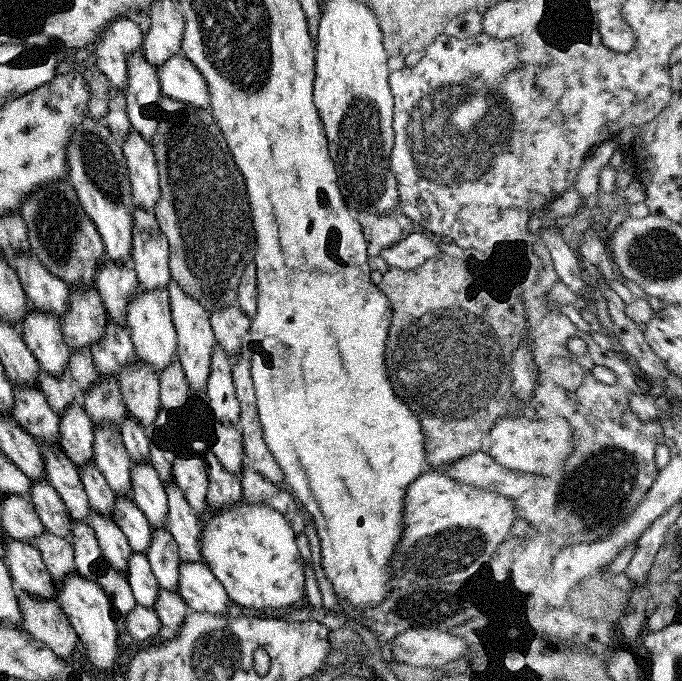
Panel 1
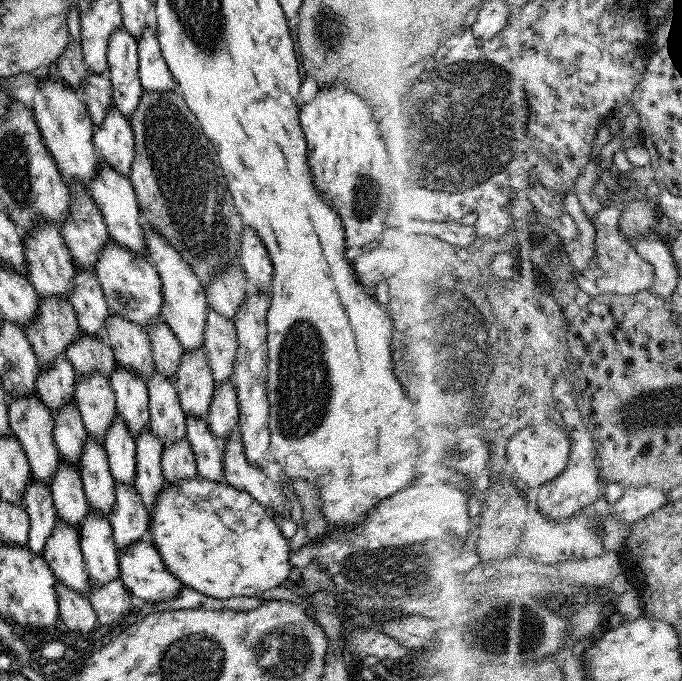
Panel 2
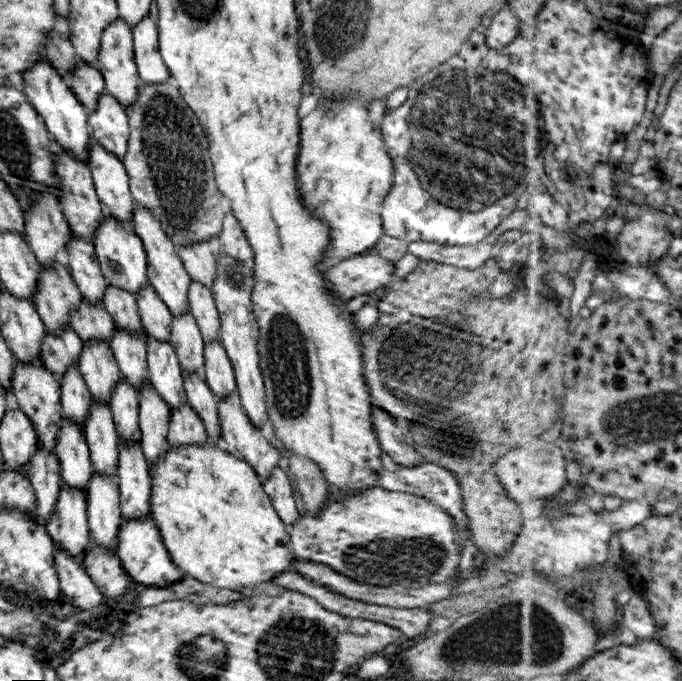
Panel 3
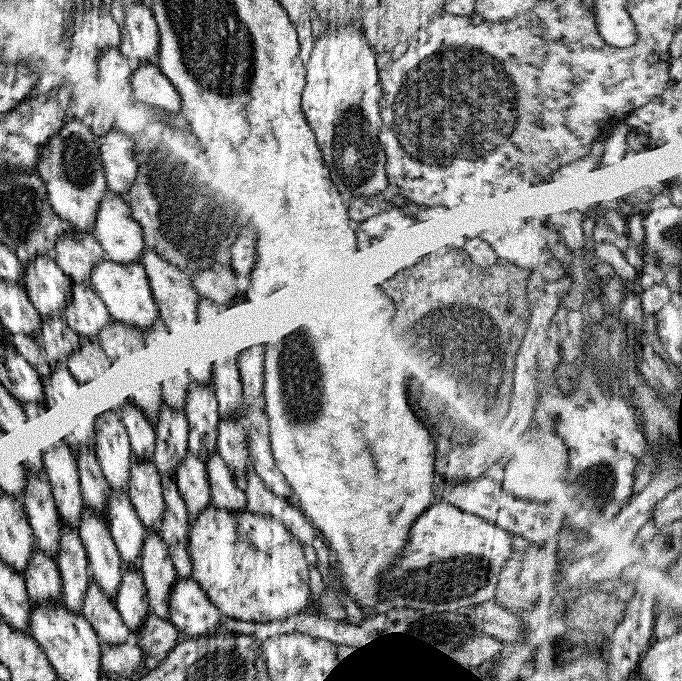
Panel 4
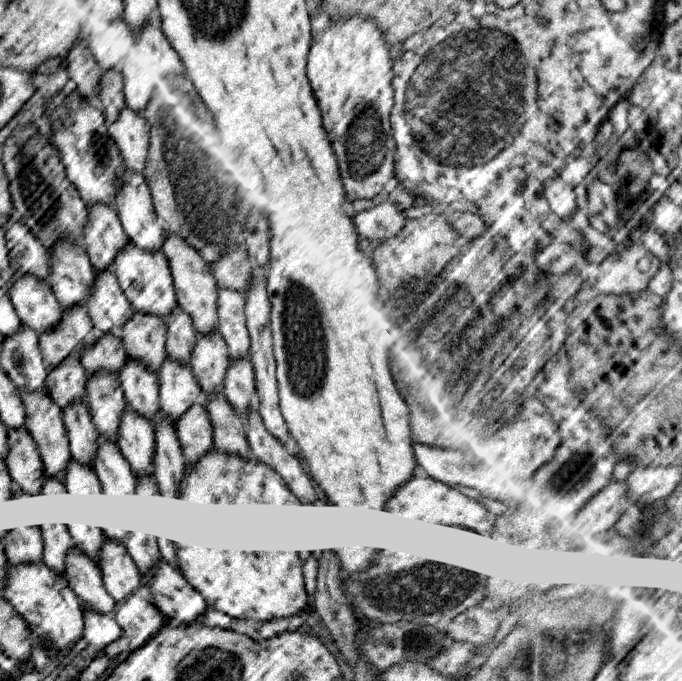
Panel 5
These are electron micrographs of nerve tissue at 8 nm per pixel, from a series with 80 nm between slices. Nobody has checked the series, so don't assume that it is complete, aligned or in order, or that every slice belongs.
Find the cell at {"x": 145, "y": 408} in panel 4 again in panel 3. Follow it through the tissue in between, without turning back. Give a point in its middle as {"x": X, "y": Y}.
{"x": 122, "y": 306}

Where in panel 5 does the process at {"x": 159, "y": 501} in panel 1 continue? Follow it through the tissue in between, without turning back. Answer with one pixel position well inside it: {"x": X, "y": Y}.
{"x": 134, "y": 436}

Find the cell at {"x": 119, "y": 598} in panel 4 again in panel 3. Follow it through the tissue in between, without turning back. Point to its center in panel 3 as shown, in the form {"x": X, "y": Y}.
{"x": 101, "y": 492}

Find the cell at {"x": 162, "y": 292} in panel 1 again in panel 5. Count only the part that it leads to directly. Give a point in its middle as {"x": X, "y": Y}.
{"x": 143, "y": 276}

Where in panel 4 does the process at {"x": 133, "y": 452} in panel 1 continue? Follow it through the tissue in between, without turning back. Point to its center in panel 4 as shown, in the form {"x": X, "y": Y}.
{"x": 140, "y": 432}

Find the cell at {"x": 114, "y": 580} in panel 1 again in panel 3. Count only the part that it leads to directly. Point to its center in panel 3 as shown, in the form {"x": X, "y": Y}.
{"x": 67, "y": 523}

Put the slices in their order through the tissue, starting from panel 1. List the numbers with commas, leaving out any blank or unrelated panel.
1, 4, 5, 2, 3

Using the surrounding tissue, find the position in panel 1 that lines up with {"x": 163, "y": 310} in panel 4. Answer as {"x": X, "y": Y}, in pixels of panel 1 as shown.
{"x": 177, "y": 335}

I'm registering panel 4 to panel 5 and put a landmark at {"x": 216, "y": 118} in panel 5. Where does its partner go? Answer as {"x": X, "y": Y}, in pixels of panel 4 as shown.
{"x": 206, "y": 145}

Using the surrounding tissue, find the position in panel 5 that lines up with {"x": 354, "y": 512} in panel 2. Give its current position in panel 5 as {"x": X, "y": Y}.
{"x": 361, "y": 495}

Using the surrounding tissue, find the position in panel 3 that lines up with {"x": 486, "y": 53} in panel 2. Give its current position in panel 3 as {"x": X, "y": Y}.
{"x": 501, "y": 59}

